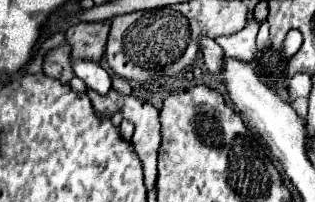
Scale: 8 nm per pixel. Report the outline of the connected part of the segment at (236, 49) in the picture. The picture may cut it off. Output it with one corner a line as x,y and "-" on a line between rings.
250,17
246,27
234,35
224,35
216,37
216,43
222,47
224,55
228,57
242,57
242,61
252,61
256,55
256,33
258,33
260,23

